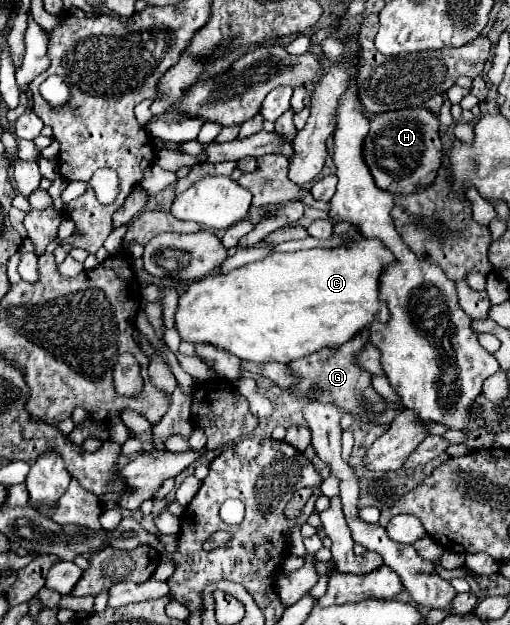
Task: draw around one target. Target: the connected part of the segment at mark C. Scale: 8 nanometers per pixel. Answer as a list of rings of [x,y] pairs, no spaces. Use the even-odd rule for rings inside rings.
[[[365,237],[335,249],[273,253],[263,261],[243,265],[227,275],[209,275],[191,283],[179,297],[179,311],[175,315],[177,331],[183,341],[213,343],[239,359],[255,363],[291,363],[325,347],[337,349],[357,333],[369,329],[373,321],[389,321],[389,309],[385,301],[379,299],[377,289],[381,269],[385,269],[389,261],[393,261],[389,249],[385,249],[381,241],[365,241]]]

